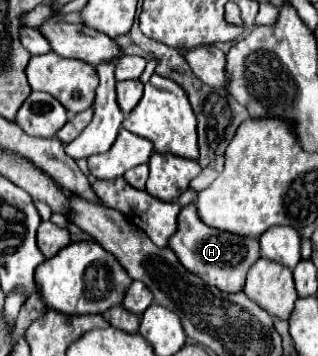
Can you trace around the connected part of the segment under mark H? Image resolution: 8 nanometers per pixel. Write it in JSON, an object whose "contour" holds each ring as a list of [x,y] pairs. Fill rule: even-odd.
{"contour":[[[188,205],[180,211],[178,231],[170,239],[170,249],[176,253],[180,263],[194,275],[198,275],[204,283],[218,287],[226,293],[238,293],[244,289],[248,269],[260,259],[258,239],[240,239],[236,235],[228,235],[222,231],[212,231],[212,227],[204,227],[200,217],[196,215],[196,207]]]}

